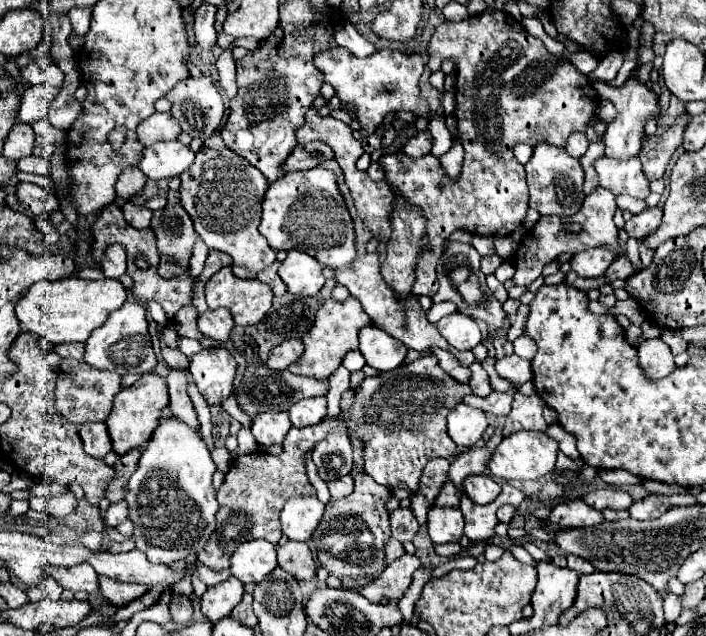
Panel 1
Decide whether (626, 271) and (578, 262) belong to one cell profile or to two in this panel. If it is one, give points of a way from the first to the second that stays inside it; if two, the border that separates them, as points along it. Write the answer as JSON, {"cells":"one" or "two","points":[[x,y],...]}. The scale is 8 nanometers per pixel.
{"cells":"two","points":[[603,275],[609,269],[609,266],[611,266],[611,264],[616,260],[617,254]]}

